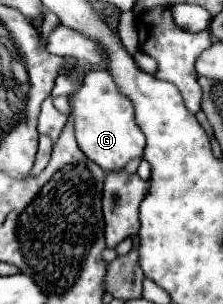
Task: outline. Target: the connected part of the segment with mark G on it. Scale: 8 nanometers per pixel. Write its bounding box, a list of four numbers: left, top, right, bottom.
[70,69,146,171]

